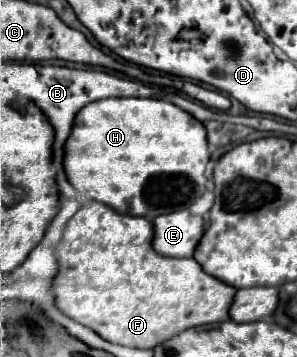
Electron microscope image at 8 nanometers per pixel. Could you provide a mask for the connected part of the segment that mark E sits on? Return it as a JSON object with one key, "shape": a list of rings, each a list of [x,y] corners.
{"shape":[[[187,210],[153,218],[153,248],[161,256],[175,258],[193,256],[201,234],[203,234],[201,216],[193,216]]]}

